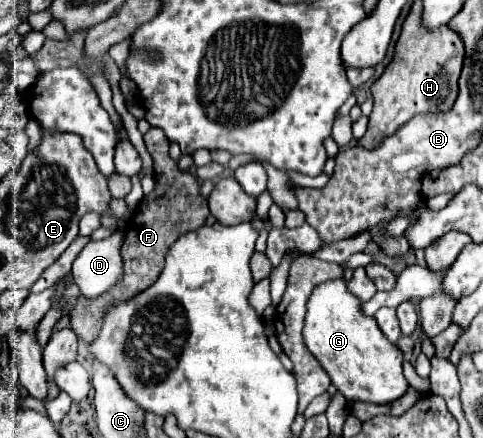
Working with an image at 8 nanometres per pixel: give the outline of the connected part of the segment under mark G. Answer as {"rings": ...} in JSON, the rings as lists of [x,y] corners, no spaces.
{"rings":[[[345,279],[325,281],[313,289],[307,301],[303,337],[347,401],[391,403],[407,393],[409,383],[401,373],[403,353],[381,333],[377,321],[363,313],[361,301],[349,293]]]}

